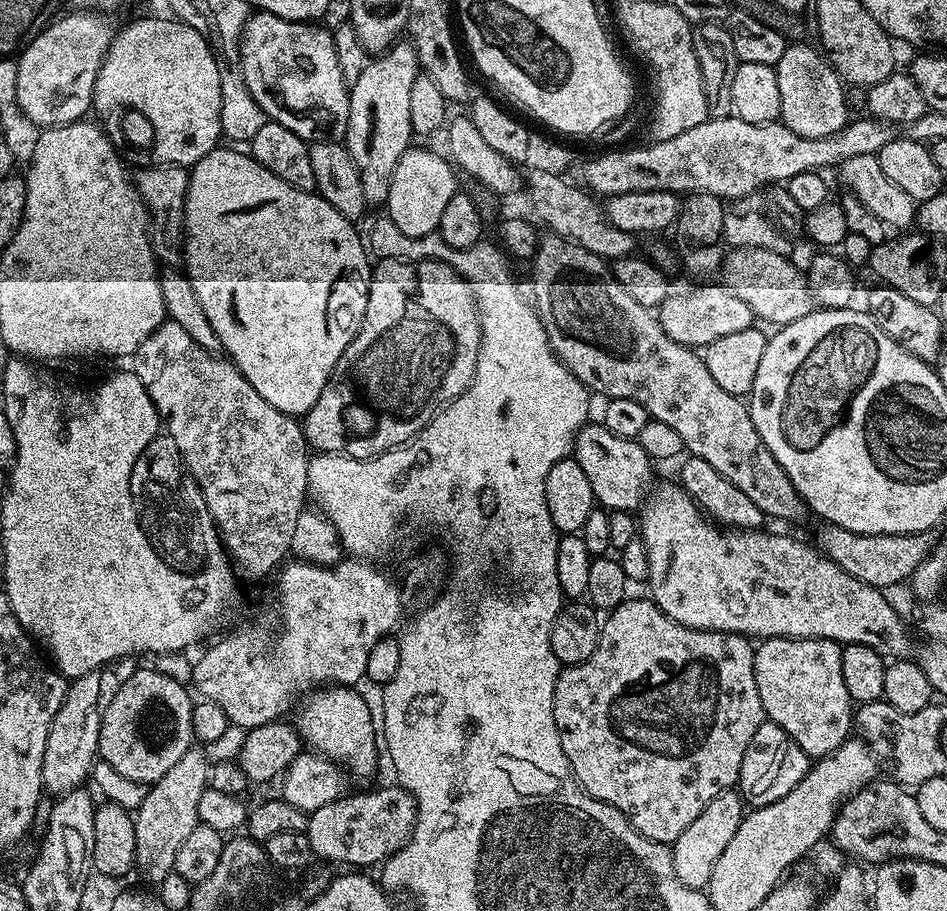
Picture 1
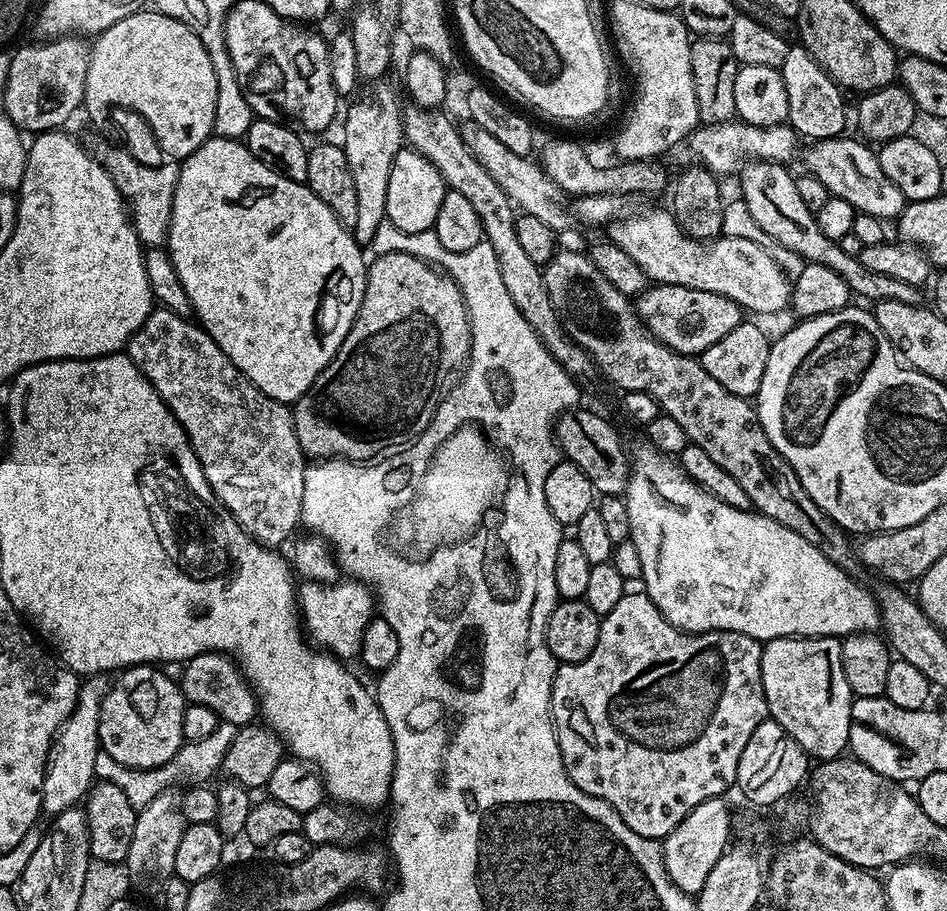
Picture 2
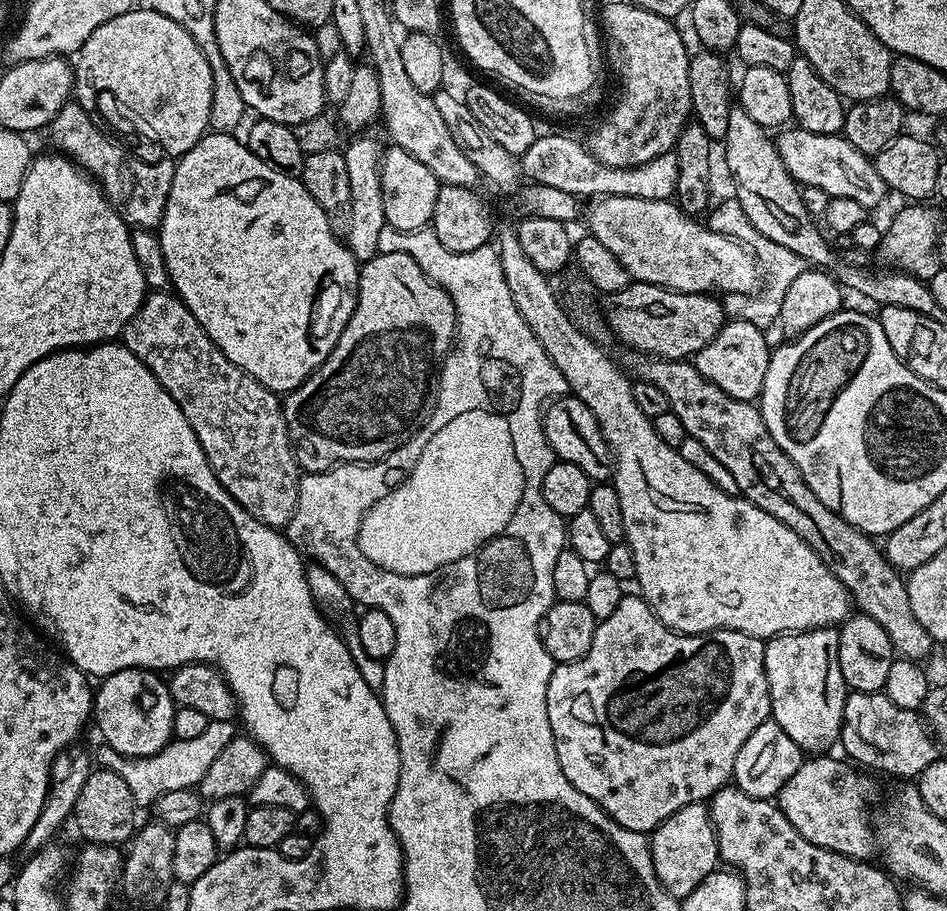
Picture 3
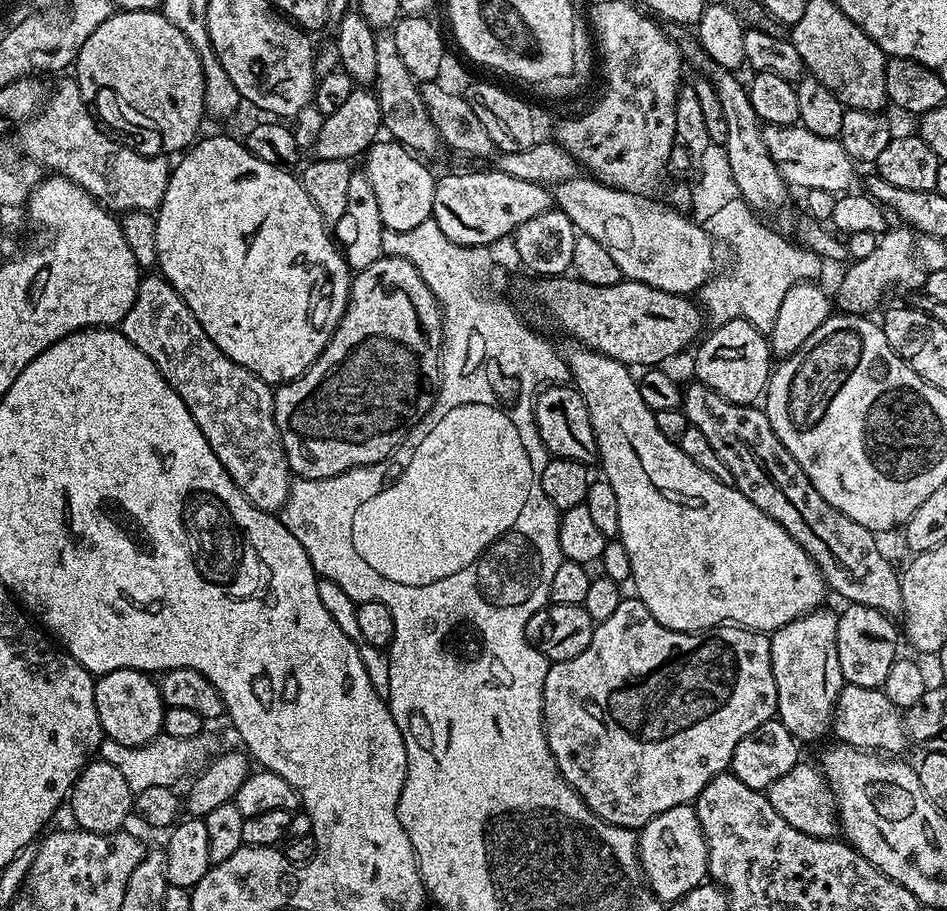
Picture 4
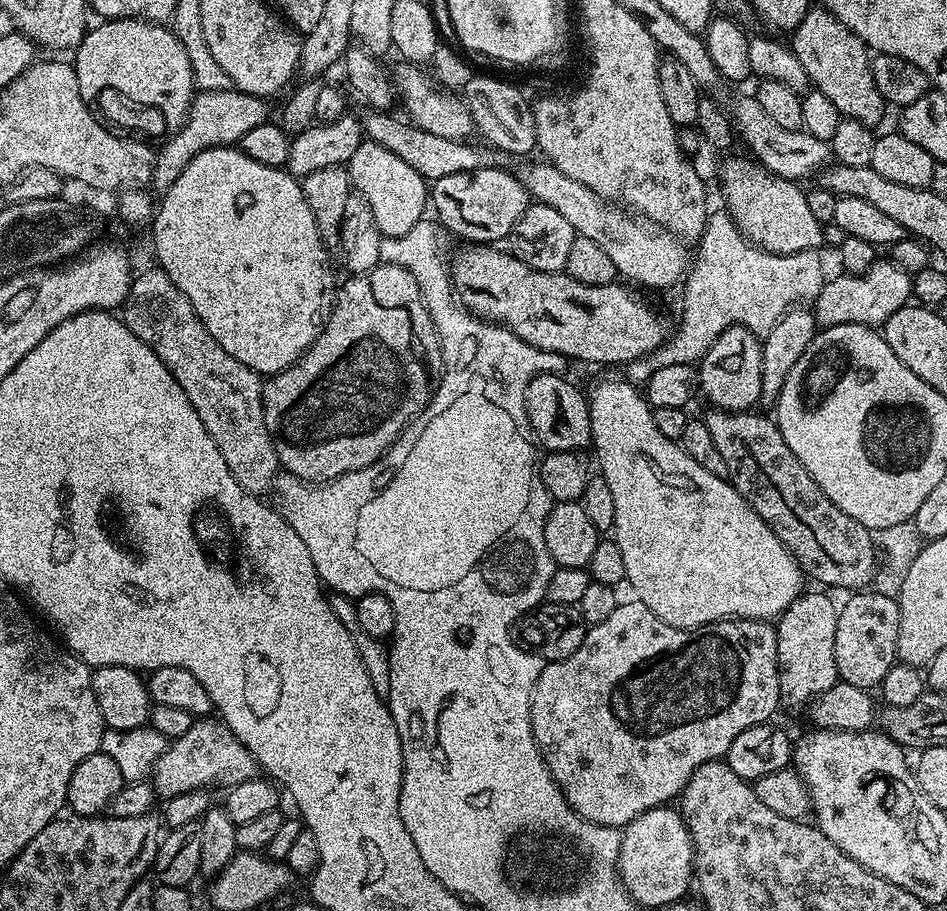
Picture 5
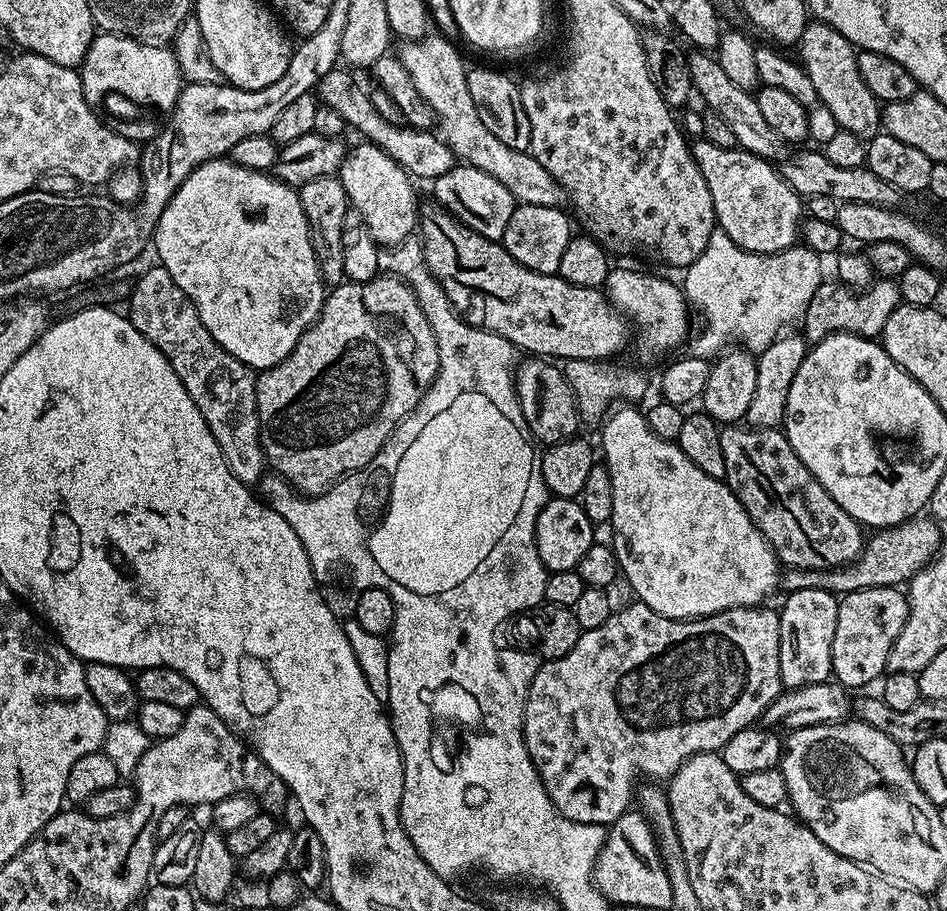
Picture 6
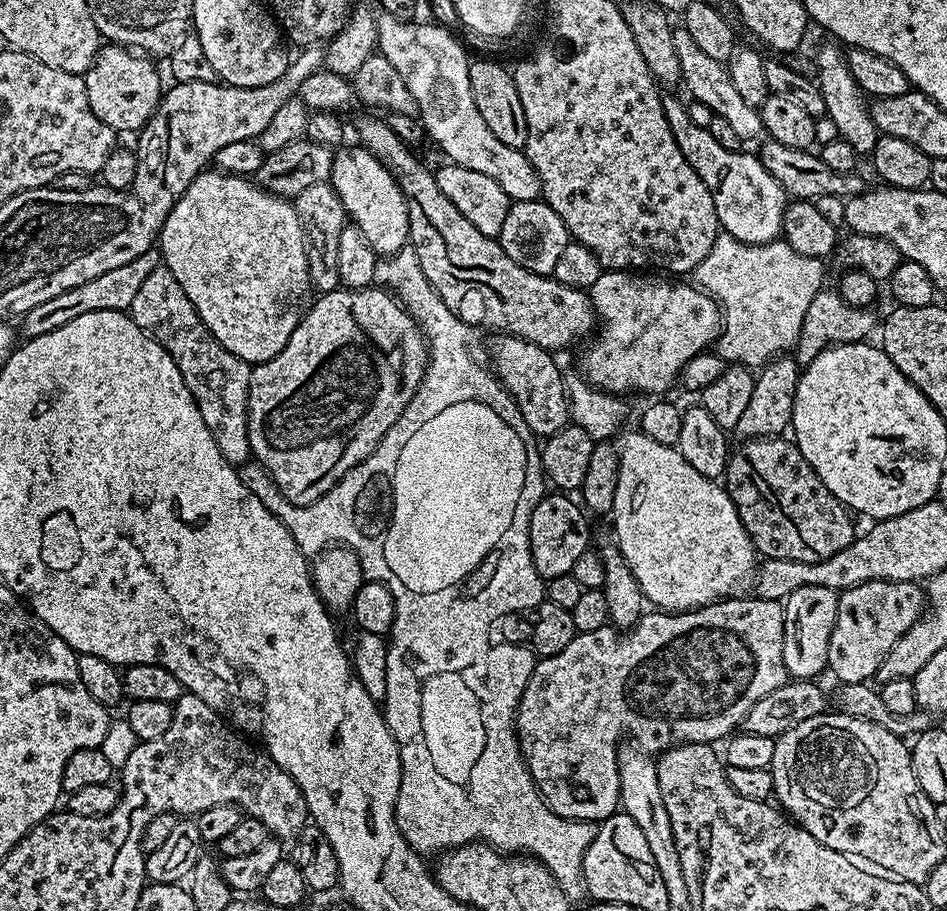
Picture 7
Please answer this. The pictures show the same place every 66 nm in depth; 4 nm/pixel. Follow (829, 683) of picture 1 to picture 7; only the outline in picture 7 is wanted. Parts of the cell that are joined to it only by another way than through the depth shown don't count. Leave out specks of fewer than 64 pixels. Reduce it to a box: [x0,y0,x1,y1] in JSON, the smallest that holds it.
[782,586,839,680]

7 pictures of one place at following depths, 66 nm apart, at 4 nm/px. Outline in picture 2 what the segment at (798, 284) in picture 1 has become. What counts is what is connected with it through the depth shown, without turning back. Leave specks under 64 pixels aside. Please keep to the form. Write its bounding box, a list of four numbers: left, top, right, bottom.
[607,208,792,316]

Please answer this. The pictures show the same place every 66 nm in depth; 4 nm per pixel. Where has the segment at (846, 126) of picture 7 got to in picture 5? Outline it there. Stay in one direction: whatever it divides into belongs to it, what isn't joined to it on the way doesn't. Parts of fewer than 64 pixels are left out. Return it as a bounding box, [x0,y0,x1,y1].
[790,6,886,129]

